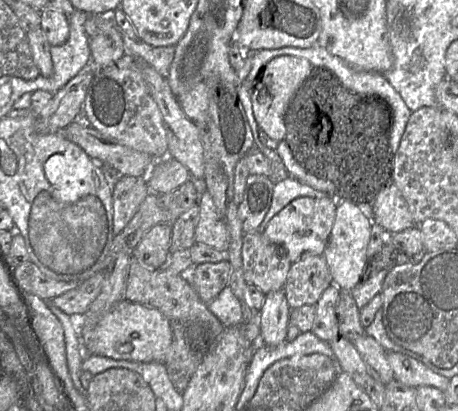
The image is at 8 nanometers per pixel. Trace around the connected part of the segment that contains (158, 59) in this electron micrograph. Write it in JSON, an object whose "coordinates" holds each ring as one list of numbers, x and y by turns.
{"coordinates":[[122,33,125,54,140,57,148,62,160,75,168,77,174,59,175,46,154,47,143,41,136,42]]}

